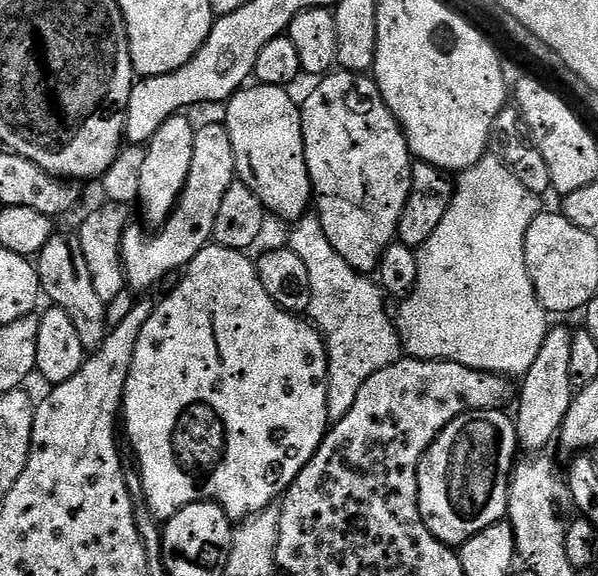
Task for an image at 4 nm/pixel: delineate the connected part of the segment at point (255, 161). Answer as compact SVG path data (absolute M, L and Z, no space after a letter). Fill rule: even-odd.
M256 83L255 88L244 86L227 101L225 123L229 130L229 142L233 142L233 158L235 159L235 175L249 190L261 198L264 209L283 220L298 222L308 215L313 204L311 179L305 162L303 149L303 127L301 126L301 108L290 96L287 88L278 88L268 84Z

